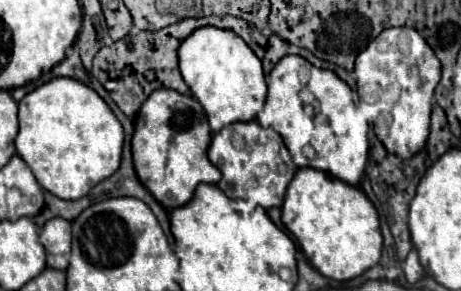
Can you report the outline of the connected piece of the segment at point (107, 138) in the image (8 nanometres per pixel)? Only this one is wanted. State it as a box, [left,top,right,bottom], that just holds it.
[17,77,123,199]

